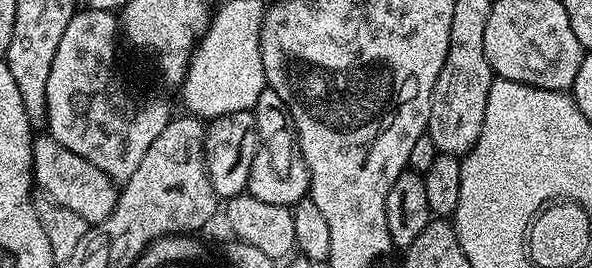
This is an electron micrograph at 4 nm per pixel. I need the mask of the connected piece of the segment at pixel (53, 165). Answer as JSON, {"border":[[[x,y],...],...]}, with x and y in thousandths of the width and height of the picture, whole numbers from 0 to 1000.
{"border":[[[84,500],[73,504],[57,522],[52,537],[56,556],[56,683],[61,701],[74,713],[78,739],[95,772],[123,780],[130,810],[144,810],[149,840],[176,832],[191,795],[194,757],[201,743],[196,672],[188,668],[157,601],[144,601],[144,586],[130,586],[110,541],[103,541]]]}

